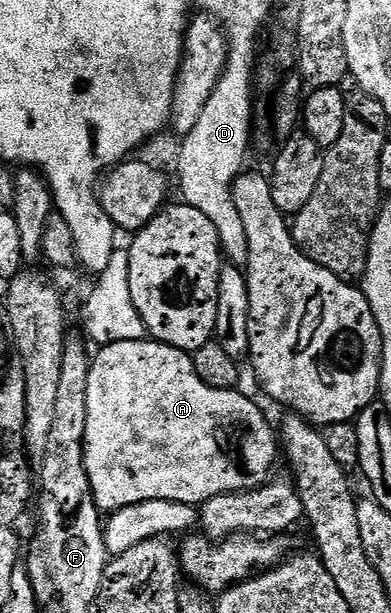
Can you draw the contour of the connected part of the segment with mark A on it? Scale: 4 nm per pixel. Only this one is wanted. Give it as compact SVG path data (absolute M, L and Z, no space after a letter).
M143 339L138 341L112 342L103 345L93 354L88 375L88 403L86 404L86 440L82 443L82 458L86 464L86 474L92 487L94 501L99 510L112 514L118 509L132 507L136 503L148 503L152 499L179 501L198 507L211 501L216 495L225 493L243 493L249 489L258 489L271 480L270 472L280 457L280 437L270 426L268 418L262 414L262 409L250 397L231 389L216 389L209 380L202 381L198 369L194 366L195 358L163 341Z

